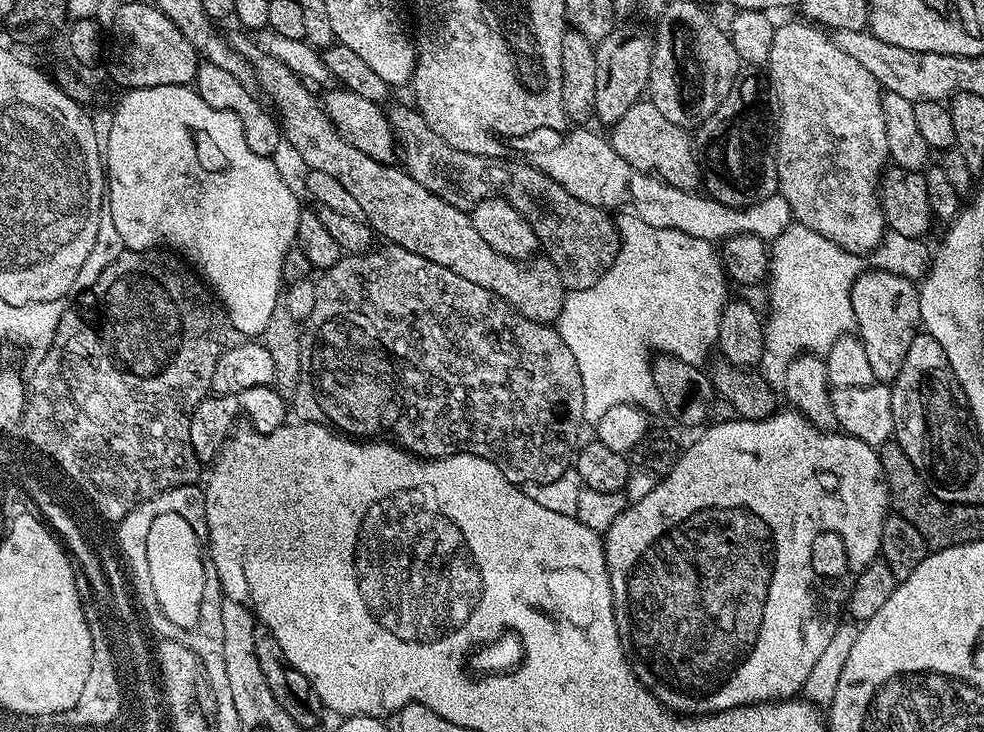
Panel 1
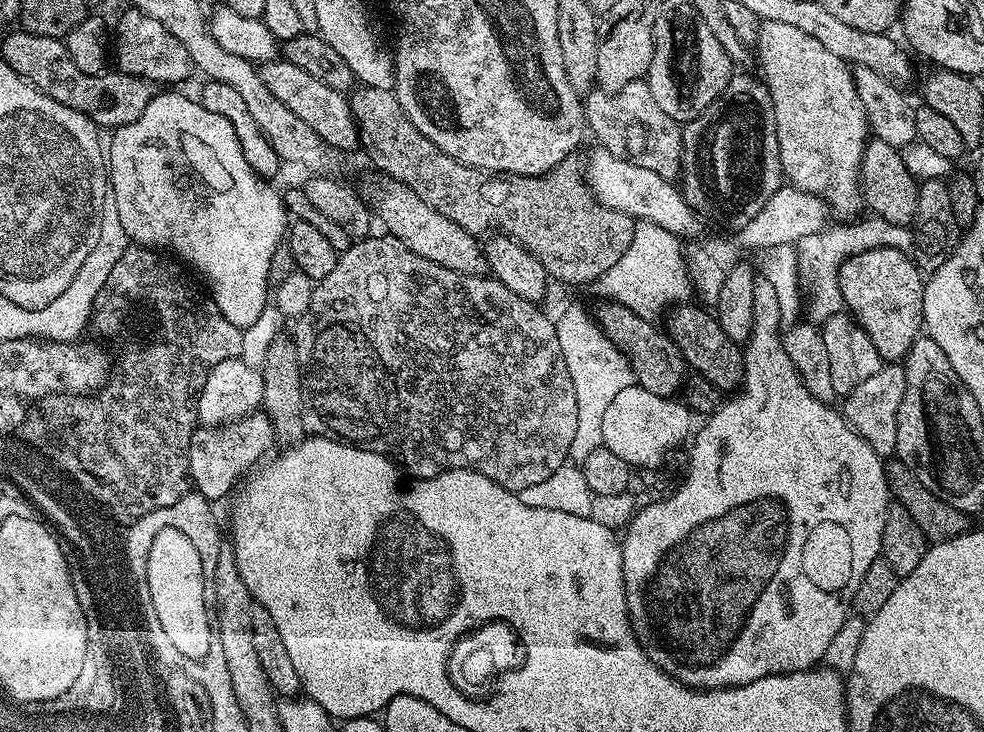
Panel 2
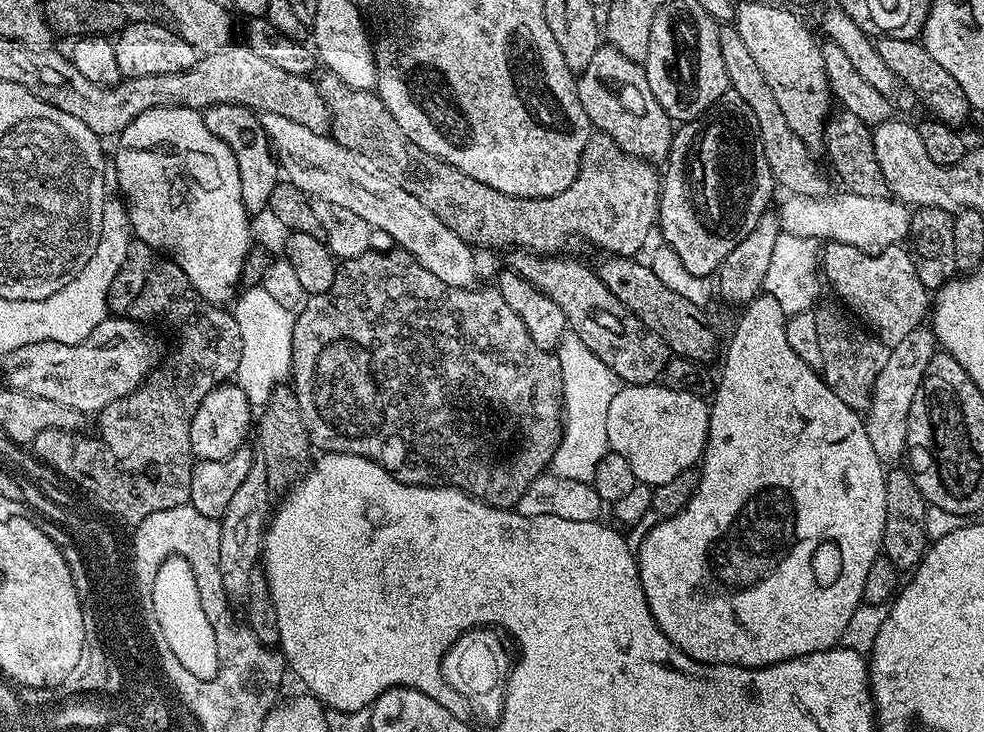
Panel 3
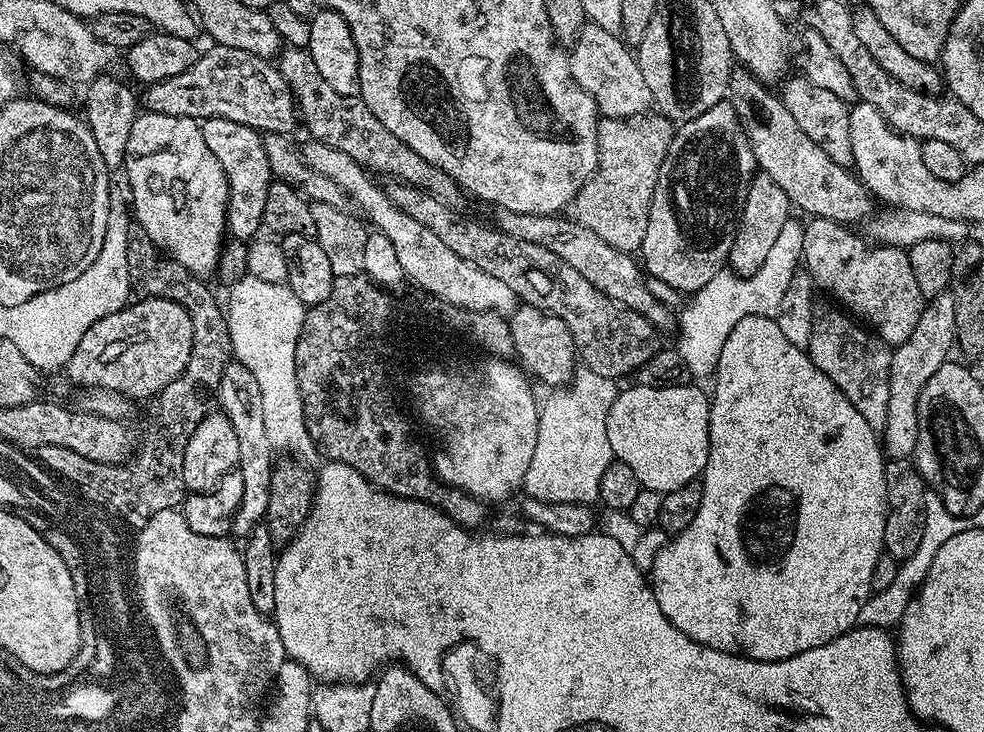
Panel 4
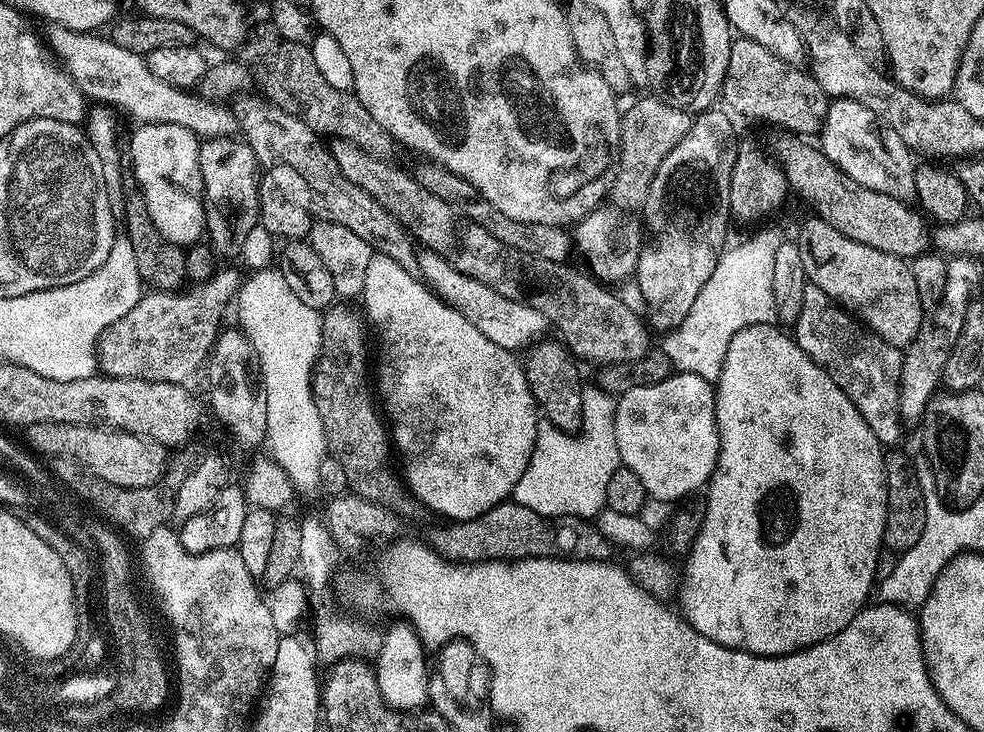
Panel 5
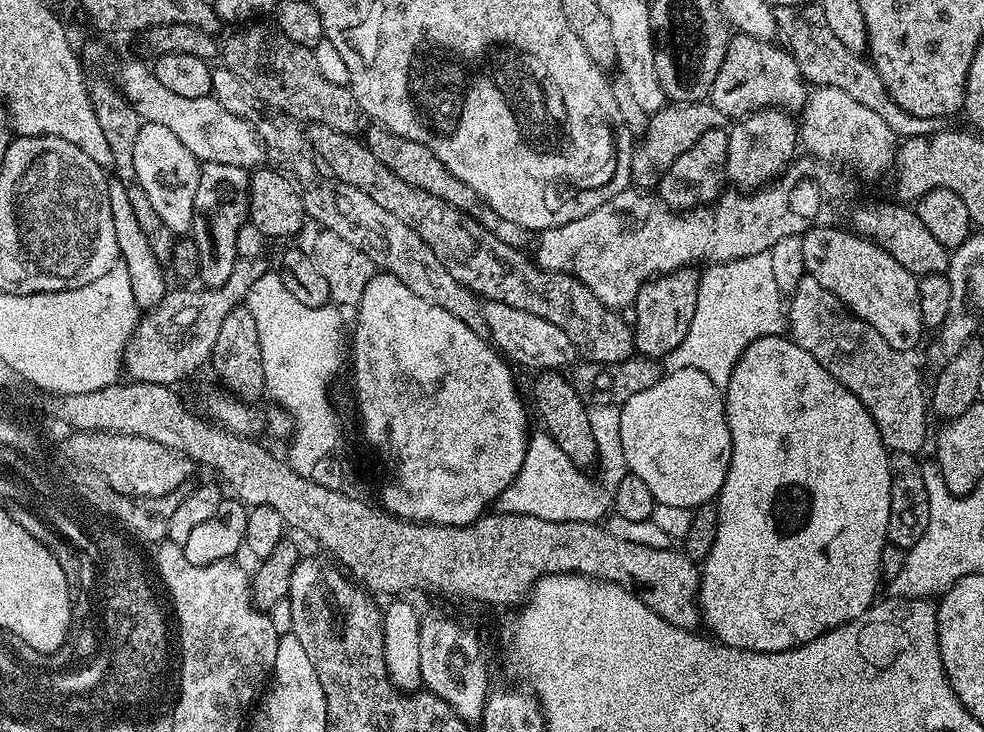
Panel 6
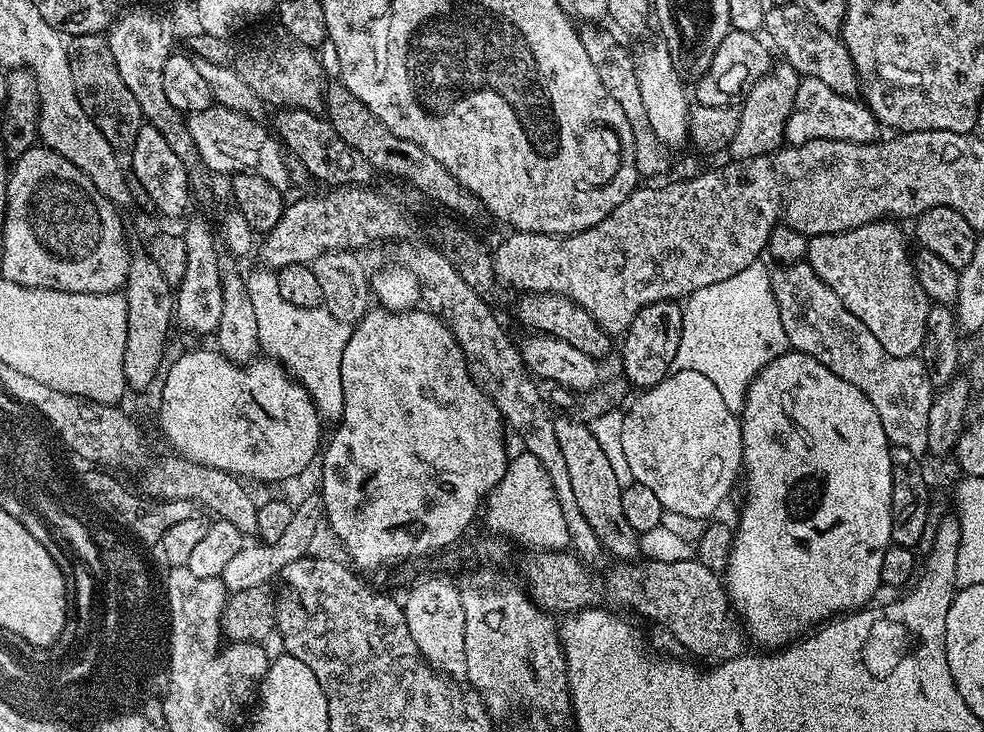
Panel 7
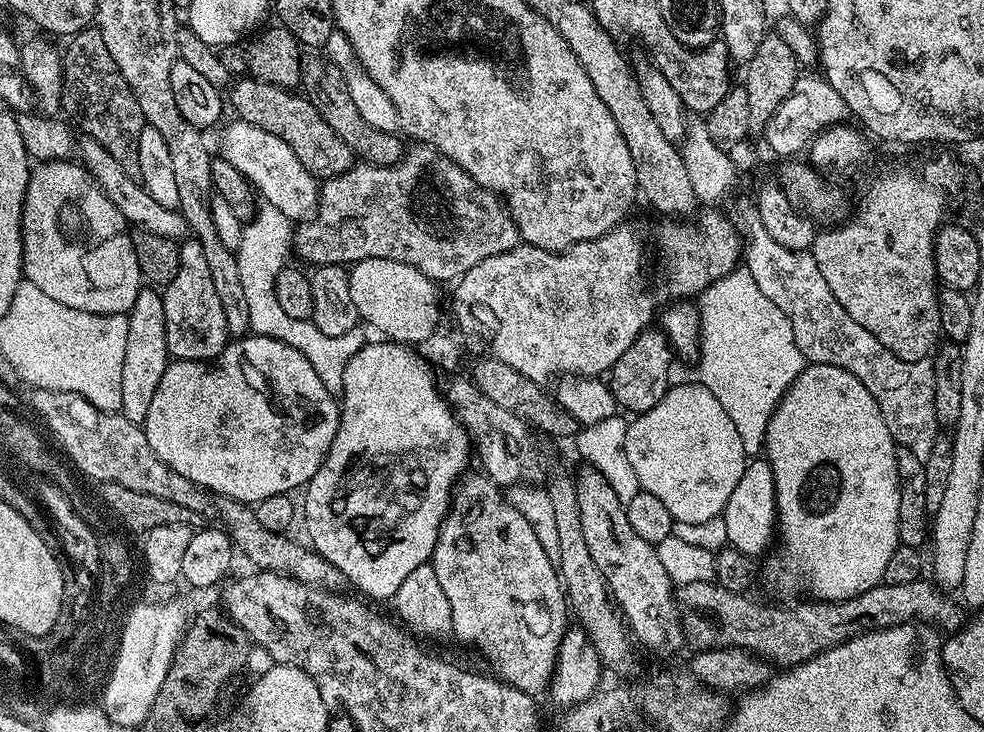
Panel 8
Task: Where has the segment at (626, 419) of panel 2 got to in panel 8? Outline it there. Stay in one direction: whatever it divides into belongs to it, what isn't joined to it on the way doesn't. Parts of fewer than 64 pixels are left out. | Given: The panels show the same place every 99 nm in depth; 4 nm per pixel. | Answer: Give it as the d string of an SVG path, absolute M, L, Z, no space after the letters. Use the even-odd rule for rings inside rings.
M699 382L673 383L656 406L649 412L639 413L626 430L625 454L634 468L641 489L658 494L675 522L707 522L709 518L721 515L726 498L730 498L738 478L742 478L746 463L742 438L738 438L738 430L734 430L730 414L722 410L718 398L710 394L708 387Z

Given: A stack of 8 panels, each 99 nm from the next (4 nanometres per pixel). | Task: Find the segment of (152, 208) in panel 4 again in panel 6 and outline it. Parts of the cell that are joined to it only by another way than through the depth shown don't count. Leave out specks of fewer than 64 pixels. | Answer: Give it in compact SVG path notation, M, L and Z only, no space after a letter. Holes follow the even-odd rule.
M141 123L138 142L134 142L134 174L136 182L146 190L158 218L174 234L184 234L191 229L194 214L194 194L198 194L201 161L166 126Z

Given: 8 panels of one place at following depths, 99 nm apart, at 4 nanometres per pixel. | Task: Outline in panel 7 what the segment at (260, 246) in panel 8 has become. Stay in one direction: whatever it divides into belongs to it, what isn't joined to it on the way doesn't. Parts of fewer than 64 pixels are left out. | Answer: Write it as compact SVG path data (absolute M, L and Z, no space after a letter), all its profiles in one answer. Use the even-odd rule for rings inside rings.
M268 270L248 272L250 299L258 321L260 352L275 360L308 392L321 421L339 422L344 413L342 398L342 350L350 342L352 328L338 322L327 308L295 308L278 291L278 278Z

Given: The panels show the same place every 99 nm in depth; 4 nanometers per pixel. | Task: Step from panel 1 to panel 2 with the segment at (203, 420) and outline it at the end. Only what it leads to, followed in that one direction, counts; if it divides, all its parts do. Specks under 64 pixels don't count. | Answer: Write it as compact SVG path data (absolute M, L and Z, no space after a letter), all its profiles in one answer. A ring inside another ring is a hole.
M262 410L251 412L249 416L234 420L231 424L197 427L190 438L188 451L191 487L209 502L217 502L216 500L222 499L228 491L231 493L241 483L245 473L273 451L272 444L276 443L274 426Z

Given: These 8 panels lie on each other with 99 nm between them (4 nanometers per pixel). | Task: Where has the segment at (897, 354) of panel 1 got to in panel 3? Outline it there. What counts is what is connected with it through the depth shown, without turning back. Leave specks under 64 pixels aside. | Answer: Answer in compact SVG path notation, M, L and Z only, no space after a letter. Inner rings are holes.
M825 243L822 248L822 276L823 279L825 276L832 283L833 290L840 295L839 303L873 336L889 346L900 344L902 338L906 338L906 334L910 334L910 330L921 327L929 315L930 292L929 289L922 286L916 264L907 247L887 248L878 255L871 256L854 246Z

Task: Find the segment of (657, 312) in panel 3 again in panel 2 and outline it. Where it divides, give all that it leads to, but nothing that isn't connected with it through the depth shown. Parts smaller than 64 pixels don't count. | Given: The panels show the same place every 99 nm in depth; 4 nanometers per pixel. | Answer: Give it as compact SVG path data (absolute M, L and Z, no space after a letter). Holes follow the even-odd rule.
M685 302L675 305L667 313L668 337L676 343L684 355L684 363L695 375L712 383L723 394L737 391L744 378L744 354L741 345L726 338L726 330L717 322L715 315L707 307L696 302Z

